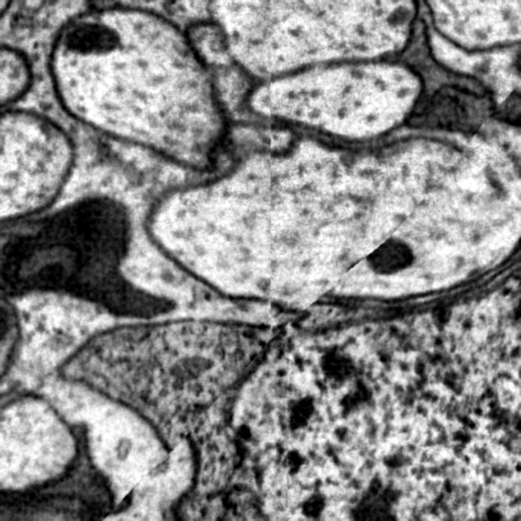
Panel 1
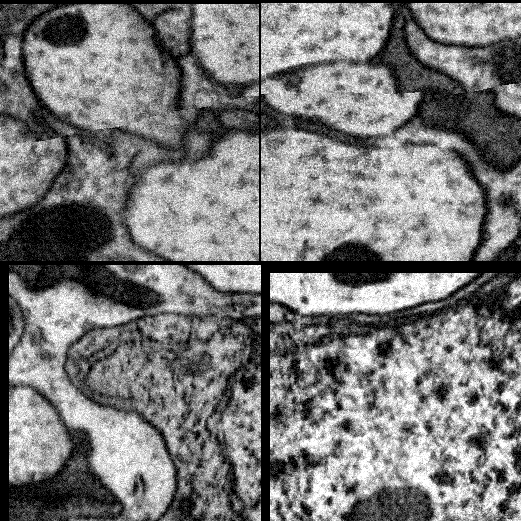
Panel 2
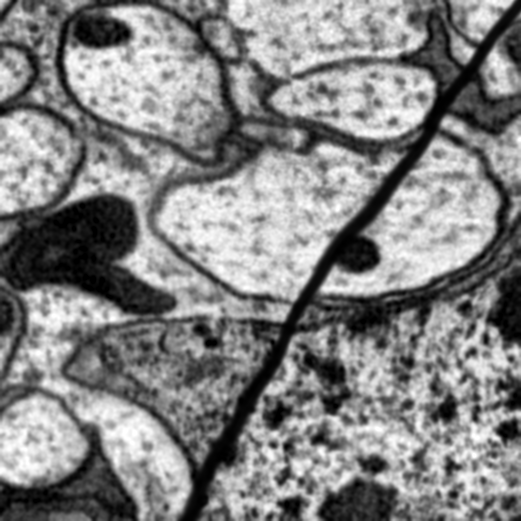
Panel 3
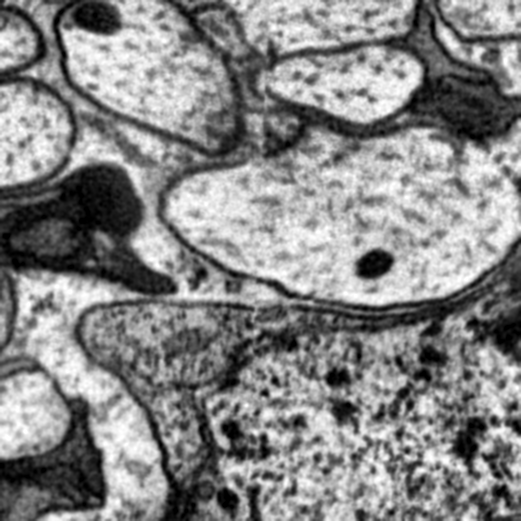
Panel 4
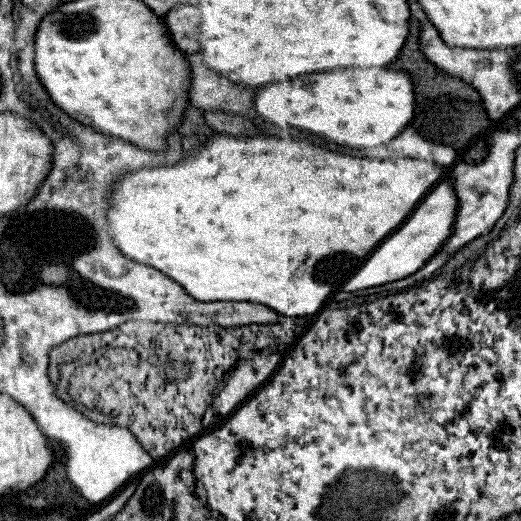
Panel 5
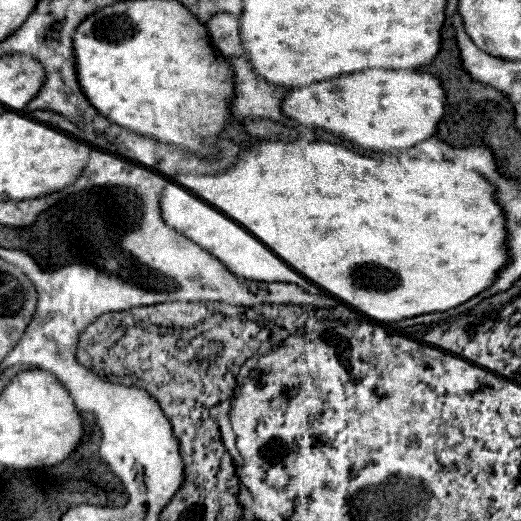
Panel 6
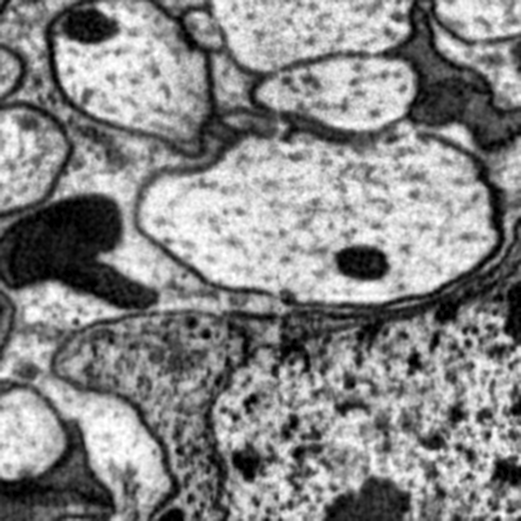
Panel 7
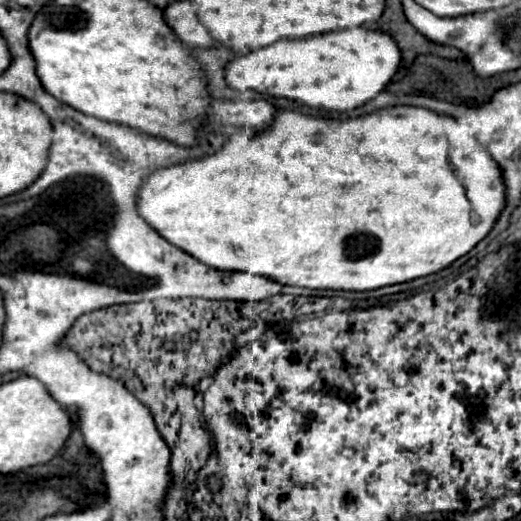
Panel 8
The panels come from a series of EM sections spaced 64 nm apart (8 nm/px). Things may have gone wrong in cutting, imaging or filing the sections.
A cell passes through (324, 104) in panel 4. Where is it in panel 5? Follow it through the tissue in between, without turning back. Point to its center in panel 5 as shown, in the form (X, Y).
(357, 107)

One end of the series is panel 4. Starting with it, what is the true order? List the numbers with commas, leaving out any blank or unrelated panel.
4, 8, 1, 3, 7, 6, 2, 5

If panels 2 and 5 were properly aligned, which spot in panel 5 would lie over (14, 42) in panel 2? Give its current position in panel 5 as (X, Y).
(30, 38)

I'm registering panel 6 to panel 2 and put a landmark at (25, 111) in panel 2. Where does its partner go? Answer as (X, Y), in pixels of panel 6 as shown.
(67, 109)

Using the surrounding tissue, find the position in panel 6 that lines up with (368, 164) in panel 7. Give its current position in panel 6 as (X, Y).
(394, 181)

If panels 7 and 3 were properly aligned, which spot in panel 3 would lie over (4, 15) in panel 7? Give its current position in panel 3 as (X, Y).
(7, 17)

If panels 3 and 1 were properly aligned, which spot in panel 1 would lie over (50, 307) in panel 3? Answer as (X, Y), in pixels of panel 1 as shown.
(38, 313)

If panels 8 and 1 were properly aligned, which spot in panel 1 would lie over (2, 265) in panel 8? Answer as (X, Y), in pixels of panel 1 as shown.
(23, 284)

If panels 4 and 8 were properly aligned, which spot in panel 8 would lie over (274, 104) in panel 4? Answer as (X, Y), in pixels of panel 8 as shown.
(255, 95)

